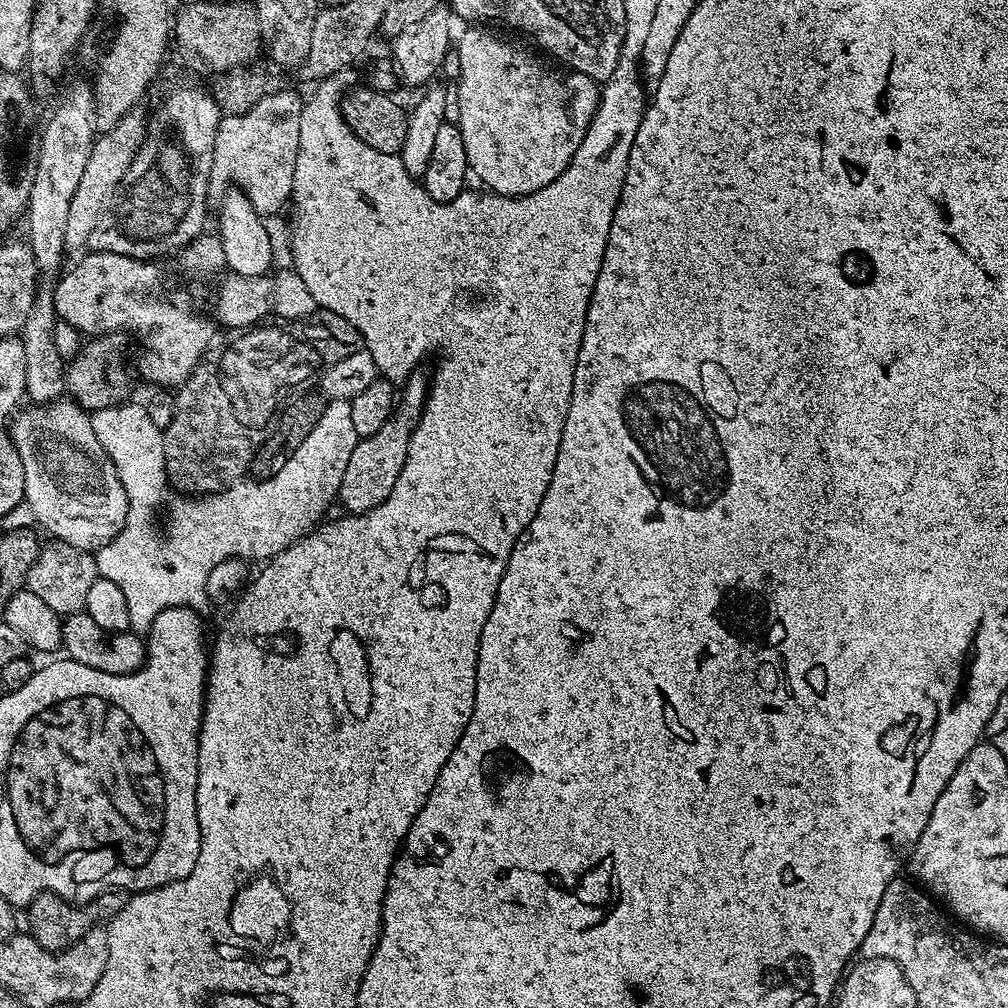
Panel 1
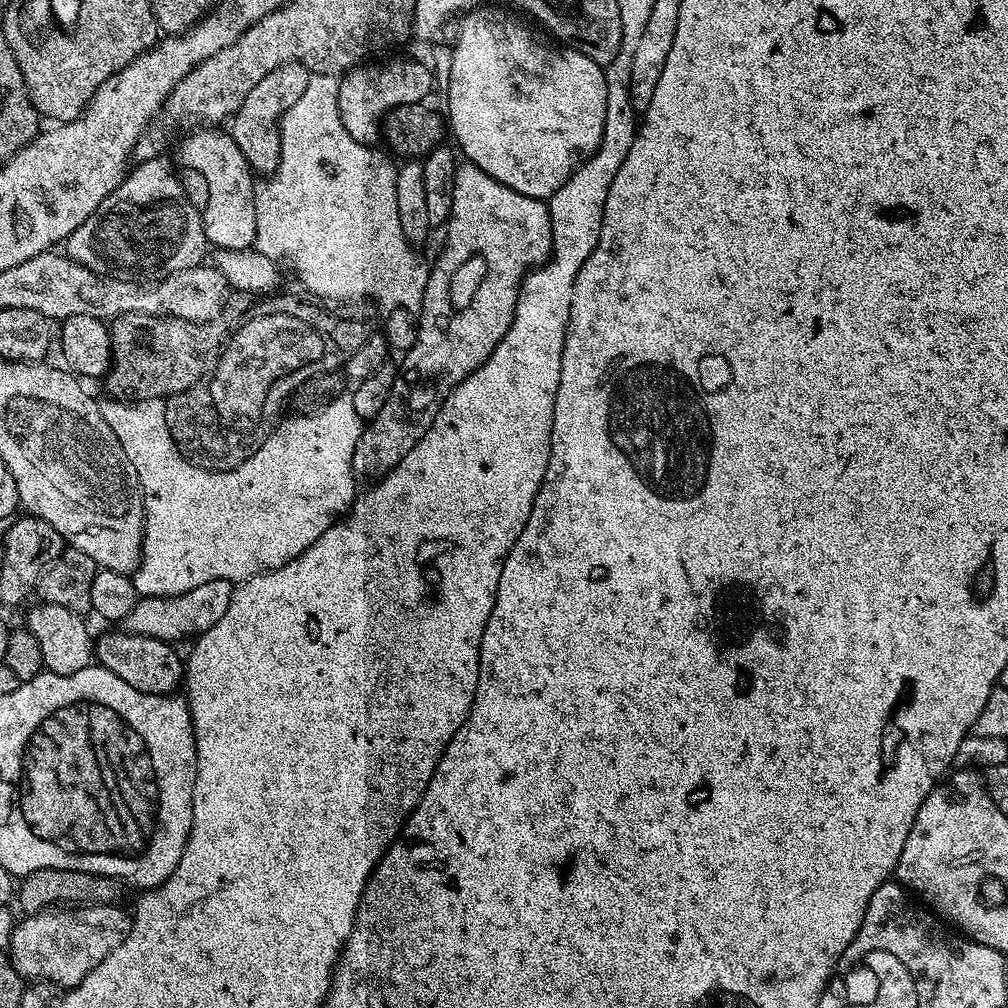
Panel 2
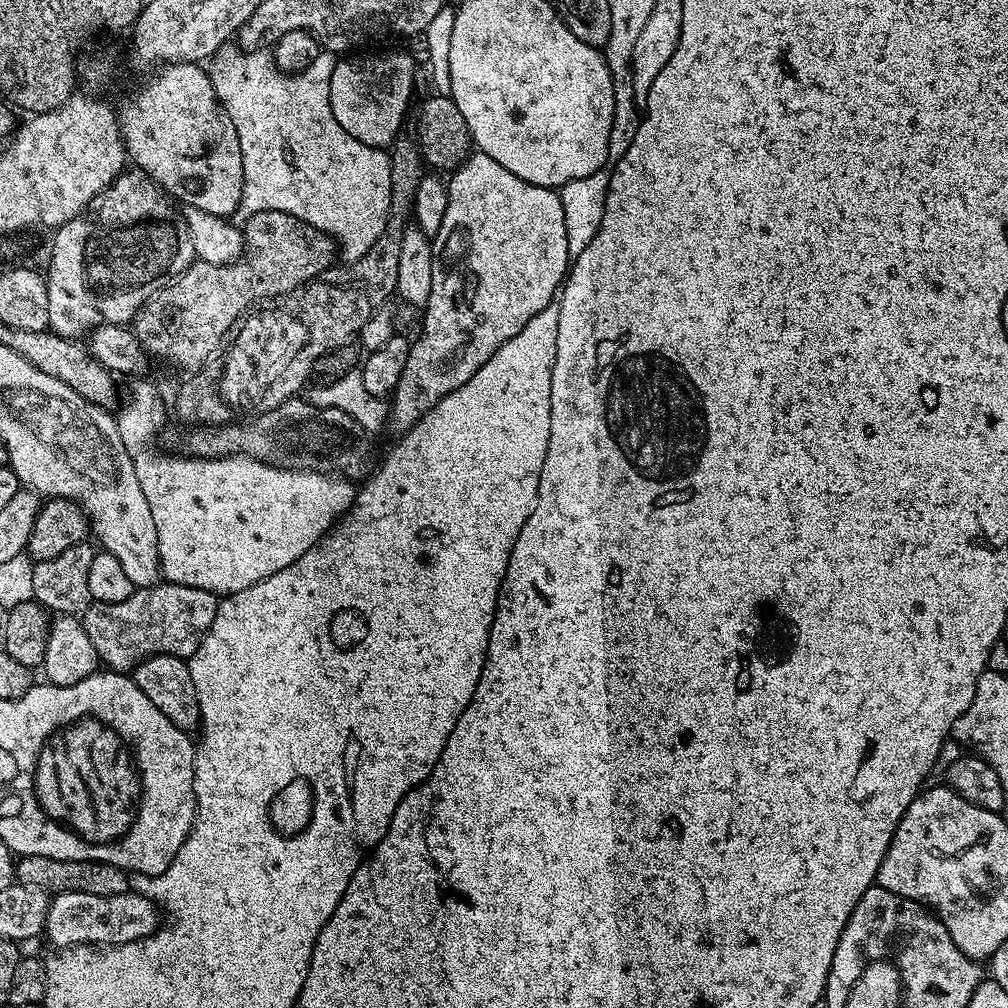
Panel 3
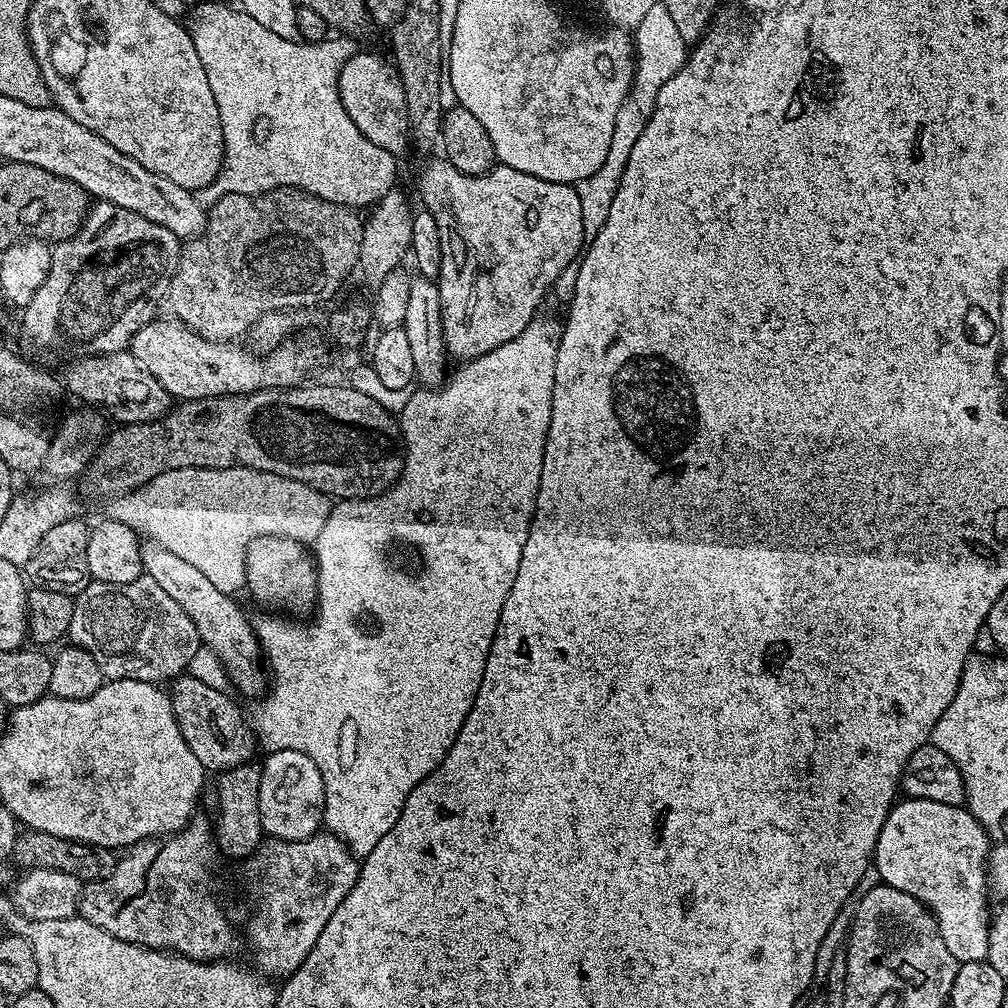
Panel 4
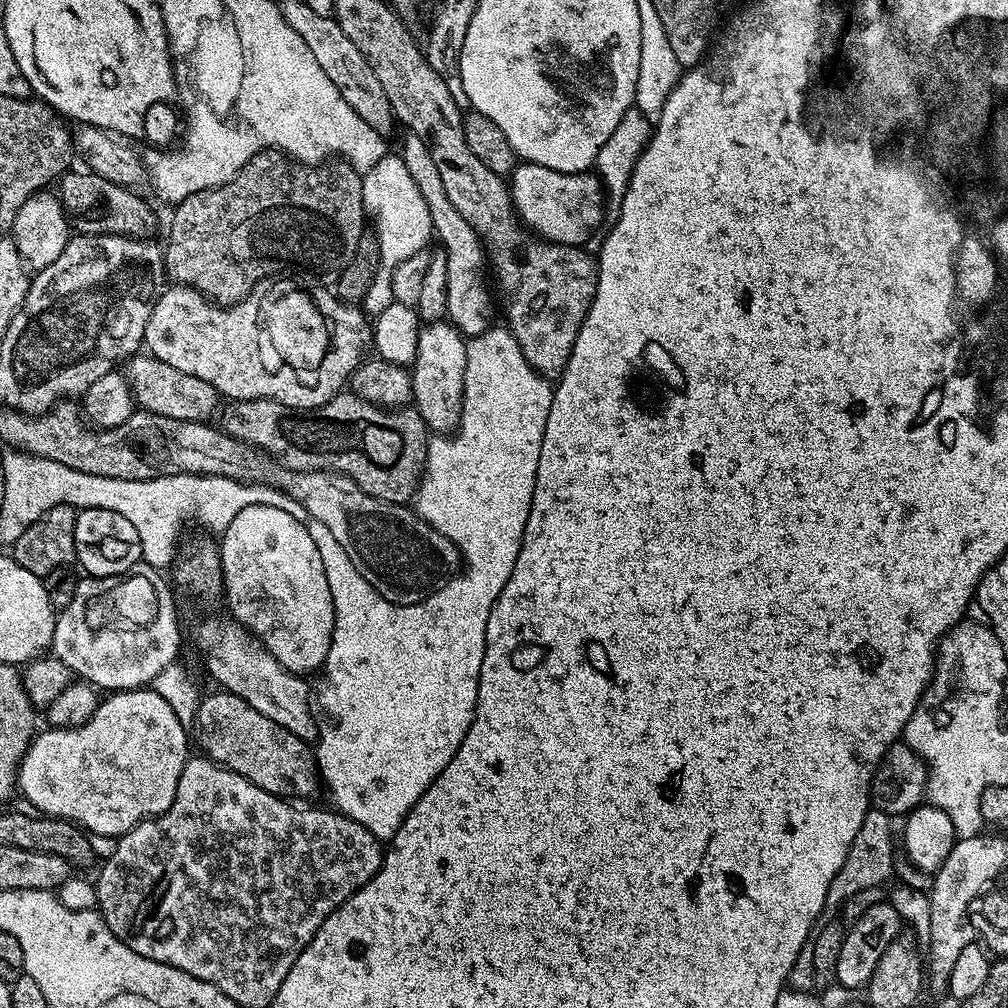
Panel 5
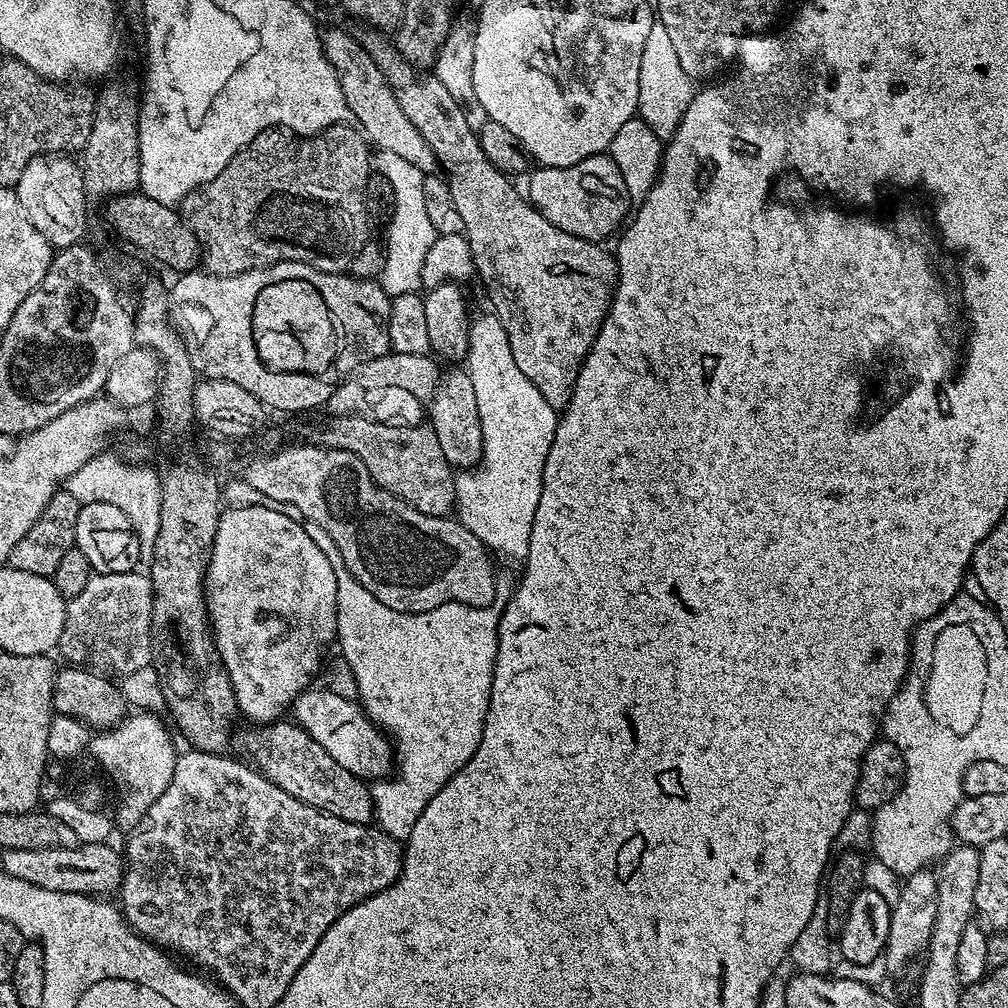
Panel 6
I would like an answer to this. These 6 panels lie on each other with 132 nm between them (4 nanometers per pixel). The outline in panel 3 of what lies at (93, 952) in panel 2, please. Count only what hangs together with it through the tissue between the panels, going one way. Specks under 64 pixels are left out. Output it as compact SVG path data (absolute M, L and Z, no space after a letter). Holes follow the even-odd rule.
M135 890L113 896L81 892L55 893L48 906L44 932L60 950L77 944L125 944L141 940L144 936L151 936L162 920L161 913L159 916L155 906L147 900L149 897L144 896L139 896Z

